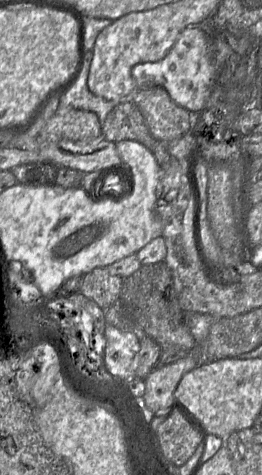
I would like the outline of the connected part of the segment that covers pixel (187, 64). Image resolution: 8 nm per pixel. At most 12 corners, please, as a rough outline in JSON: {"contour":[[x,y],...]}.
{"contour":[[207,23],[185,28],[161,60],[136,64],[137,87],[160,86],[200,113],[218,70]]}

